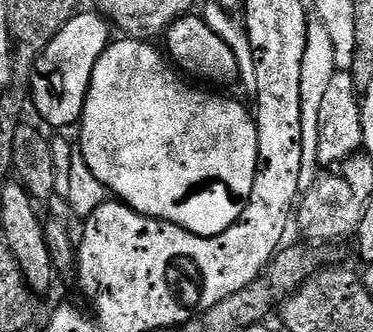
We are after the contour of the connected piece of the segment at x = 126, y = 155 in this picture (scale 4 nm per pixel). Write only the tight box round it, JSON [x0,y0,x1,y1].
[78,37,258,238]

